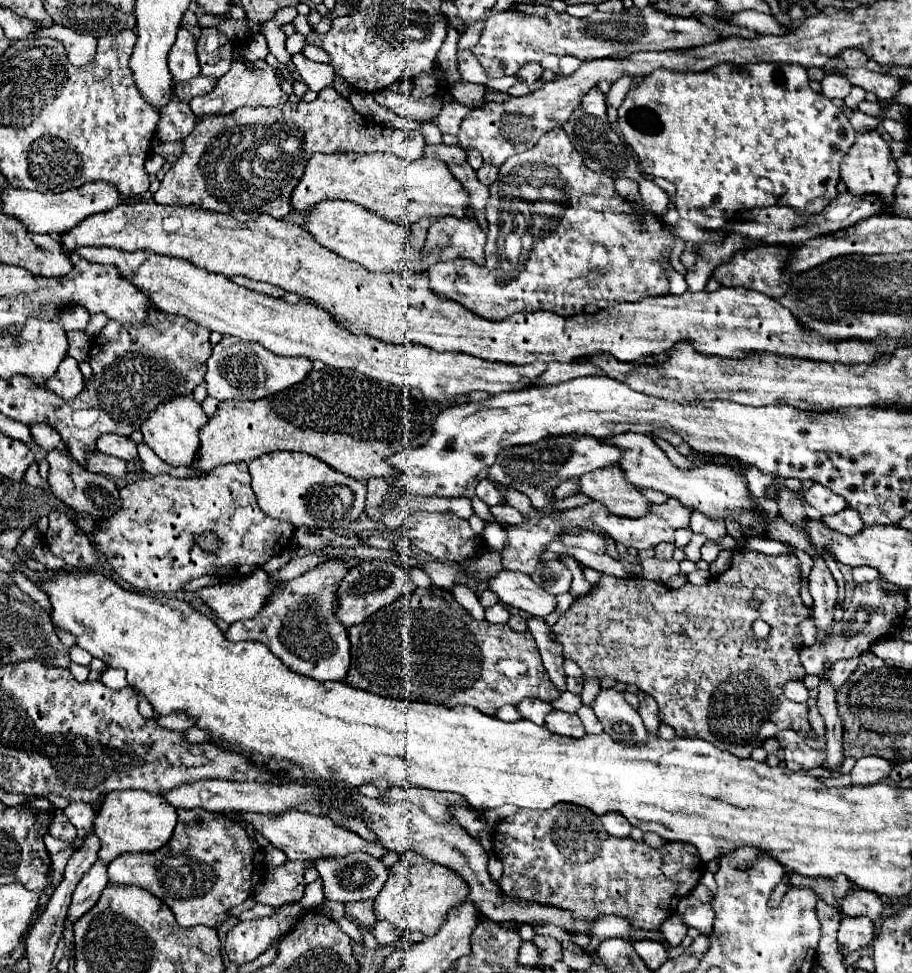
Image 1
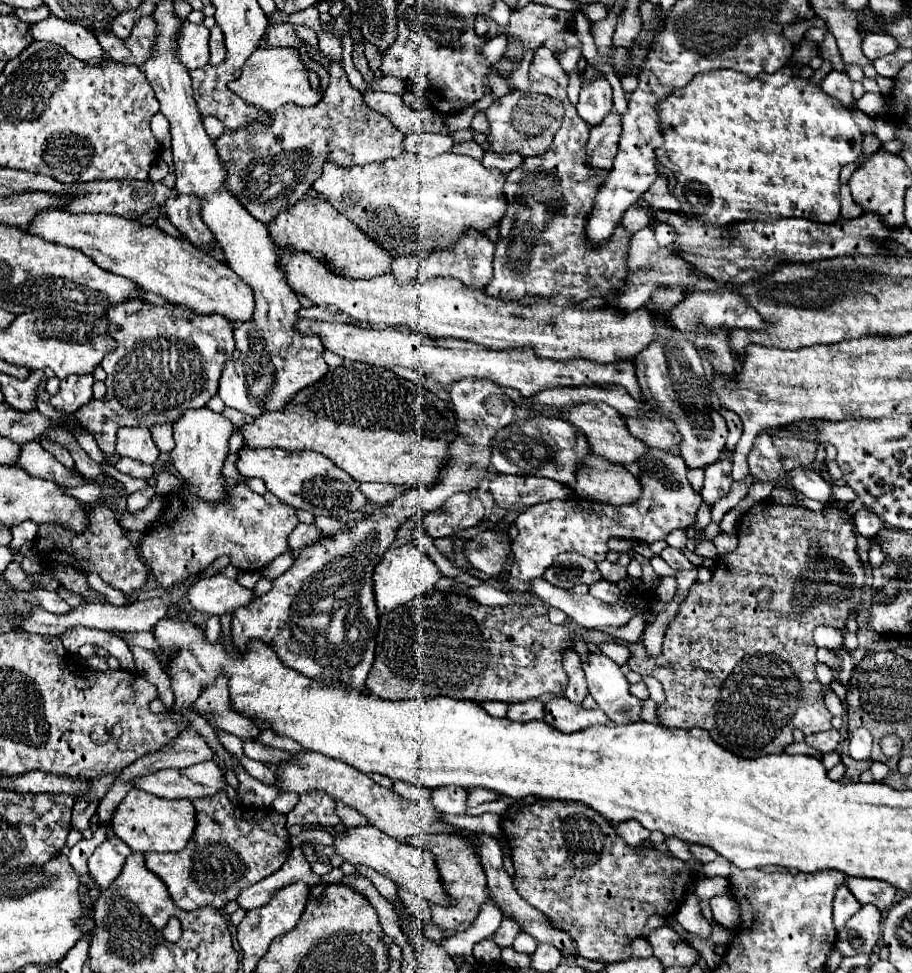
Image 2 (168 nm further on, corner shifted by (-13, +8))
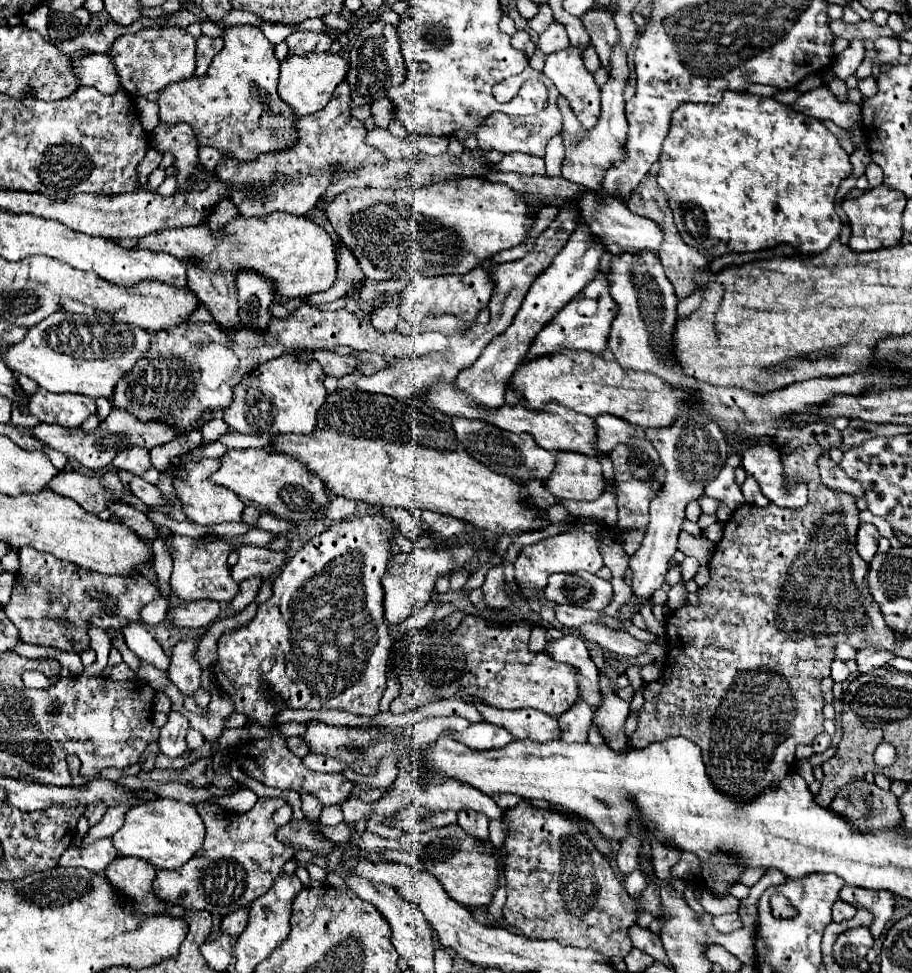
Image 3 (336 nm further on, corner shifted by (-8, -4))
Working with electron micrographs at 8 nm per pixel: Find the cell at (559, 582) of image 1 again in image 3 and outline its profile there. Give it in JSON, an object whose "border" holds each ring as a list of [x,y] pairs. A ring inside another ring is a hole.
{"border":[[[554,573],[544,597],[558,605],[574,605],[602,611],[612,603],[612,585],[592,573]]]}

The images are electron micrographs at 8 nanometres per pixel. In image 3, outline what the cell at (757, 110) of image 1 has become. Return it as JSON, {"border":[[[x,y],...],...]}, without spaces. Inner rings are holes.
{"border":[[[730,91],[718,105],[702,105],[702,103],[682,105],[680,109],[676,109],[672,113],[672,125],[670,125],[670,133],[662,145],[660,165],[662,167],[658,173],[658,185],[662,187],[662,191],[666,193],[666,197],[670,201],[670,207],[674,211],[674,223],[676,223],[684,243],[698,251],[704,249],[708,255],[720,257],[726,253],[750,253],[750,251],[774,249],[778,245],[790,245],[792,249],[796,249],[800,253],[808,253],[808,251],[816,253],[816,251],[824,251],[840,235],[842,221],[834,211],[834,197],[840,187],[840,181],[850,177],[850,173],[852,173],[848,153],[840,147],[836,135],[832,135],[818,119],[802,117],[802,113],[794,113],[788,105],[778,103],[772,97],[758,97],[758,95],[750,95],[750,93]]]}

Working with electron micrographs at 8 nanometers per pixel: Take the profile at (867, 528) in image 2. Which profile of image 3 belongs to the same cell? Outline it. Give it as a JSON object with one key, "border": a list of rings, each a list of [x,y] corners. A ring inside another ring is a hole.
{"border":[[[862,523],[862,525],[860,525],[856,549],[858,549],[858,555],[860,555],[866,563],[874,557],[876,549],[878,549],[878,539],[880,539],[880,535],[878,535],[876,525],[872,525],[872,523]]]}

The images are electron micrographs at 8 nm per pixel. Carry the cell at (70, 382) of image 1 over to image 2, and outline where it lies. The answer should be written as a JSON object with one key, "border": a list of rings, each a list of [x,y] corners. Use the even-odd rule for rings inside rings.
{"border":[[[85,373],[85,375],[71,375],[67,379],[61,381],[61,389],[57,395],[51,397],[51,405],[69,415],[69,411],[79,409],[81,405],[85,405],[93,393],[91,393],[91,385],[93,385],[93,375]]]}

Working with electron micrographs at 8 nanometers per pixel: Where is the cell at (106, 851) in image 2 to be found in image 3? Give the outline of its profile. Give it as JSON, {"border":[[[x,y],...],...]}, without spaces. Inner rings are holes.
{"border":[[[104,837],[92,845],[70,845],[60,859],[62,867],[86,867],[94,873],[104,873],[106,865],[118,857],[112,839]]]}

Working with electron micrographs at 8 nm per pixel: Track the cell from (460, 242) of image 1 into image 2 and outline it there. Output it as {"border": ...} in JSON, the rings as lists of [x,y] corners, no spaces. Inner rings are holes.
{"border":[[[465,229],[459,241],[455,241],[447,249],[431,251],[431,255],[423,261],[419,269],[417,281],[427,281],[431,277],[449,275],[449,277],[463,281],[465,285],[471,285],[473,289],[483,289],[483,285],[489,285],[489,281],[493,279],[493,253],[495,253],[495,243],[485,233],[479,233],[477,229]]]}

